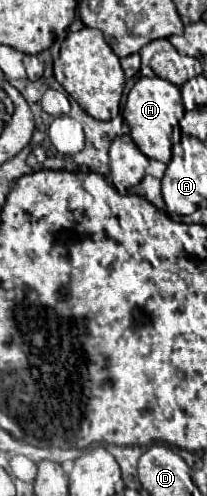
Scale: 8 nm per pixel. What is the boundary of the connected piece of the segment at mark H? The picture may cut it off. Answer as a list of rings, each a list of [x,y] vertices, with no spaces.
[[[139,78],[135,86],[131,88],[125,108],[123,108],[123,118],[127,120],[131,128],[131,138],[135,140],[137,148],[153,160],[161,160],[165,164],[171,162],[171,146],[181,139],[181,129],[179,121],[184,116],[184,106],[181,100],[181,90],[163,80],[163,78]]]

